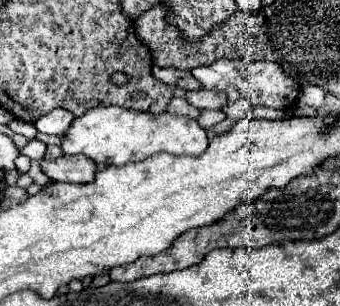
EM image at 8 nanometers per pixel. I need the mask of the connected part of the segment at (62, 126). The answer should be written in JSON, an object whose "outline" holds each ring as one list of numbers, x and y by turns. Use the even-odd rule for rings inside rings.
{"outline":[[58,108,58,110,52,110,50,114,44,114,42,118,38,118,38,122,34,122,34,126,36,126,36,130,66,130,72,120,74,120,74,114,70,110]]}

